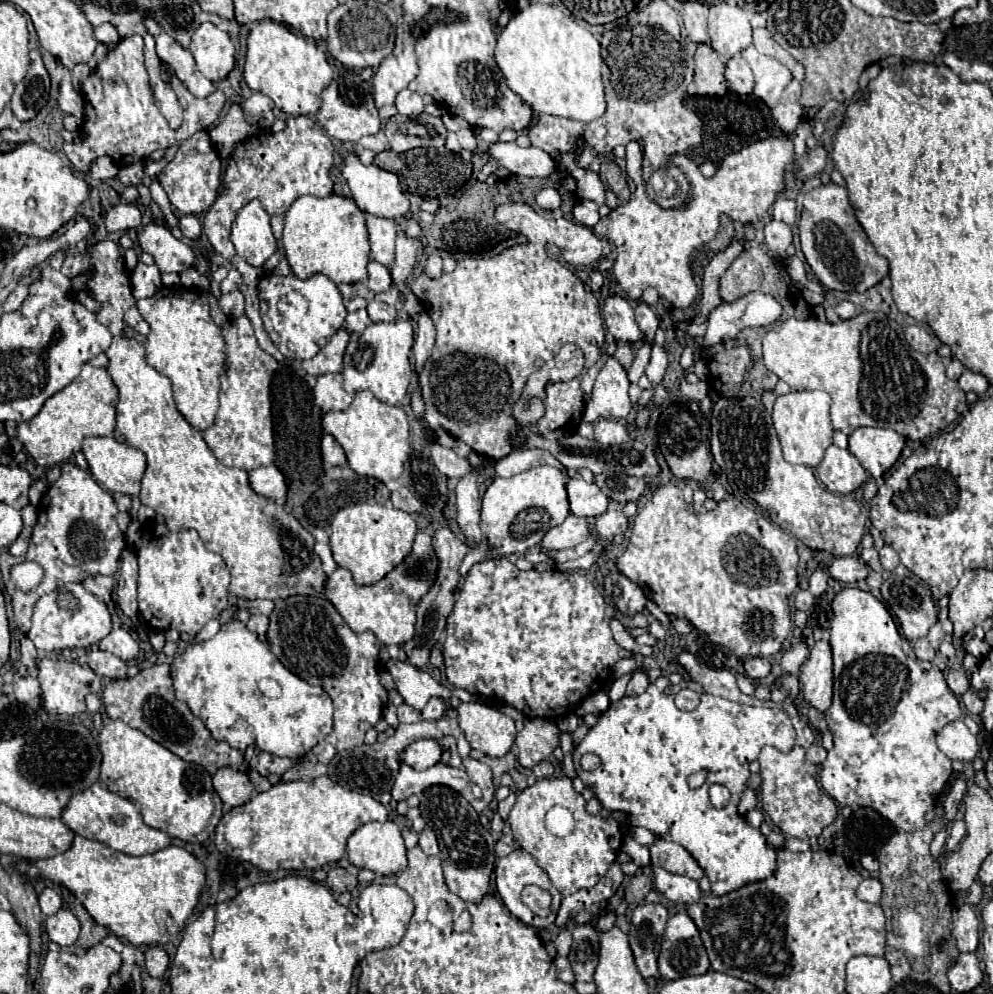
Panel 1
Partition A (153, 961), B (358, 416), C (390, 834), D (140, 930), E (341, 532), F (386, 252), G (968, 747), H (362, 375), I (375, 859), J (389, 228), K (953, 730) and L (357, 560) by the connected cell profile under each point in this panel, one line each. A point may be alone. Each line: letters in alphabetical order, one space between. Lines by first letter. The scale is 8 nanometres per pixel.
A
B
C I
D
E L
F J
G K
H

